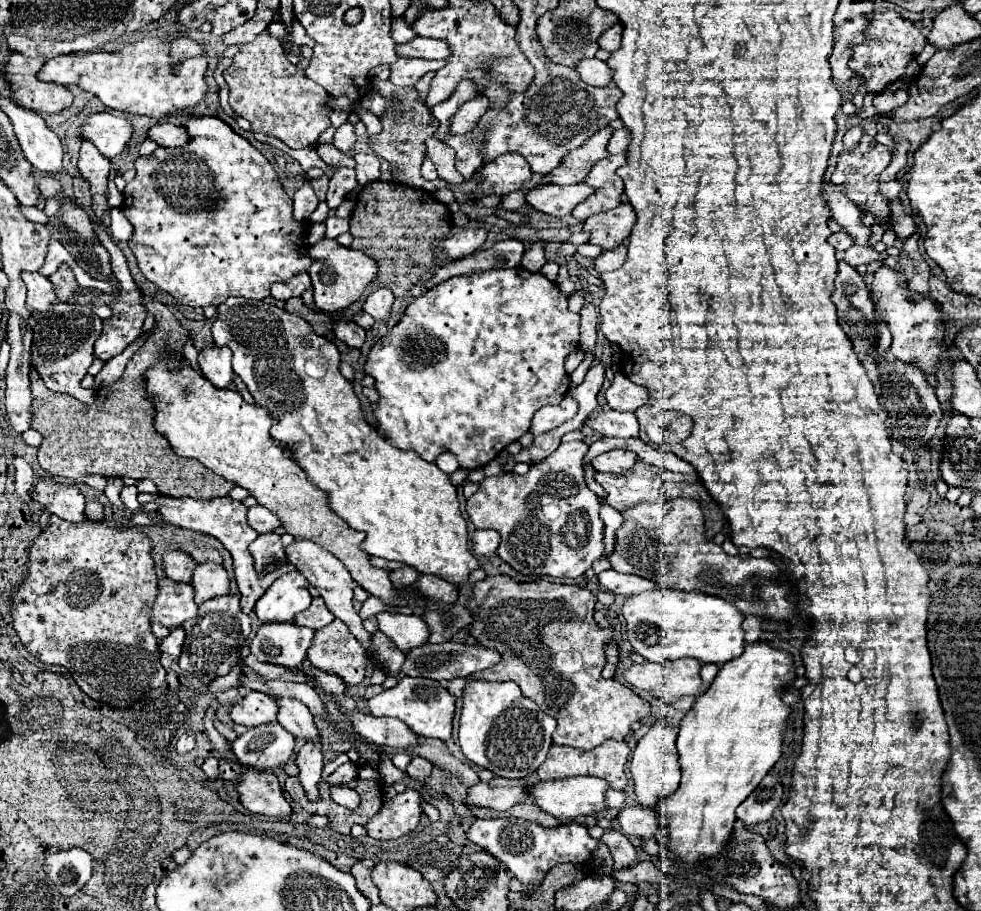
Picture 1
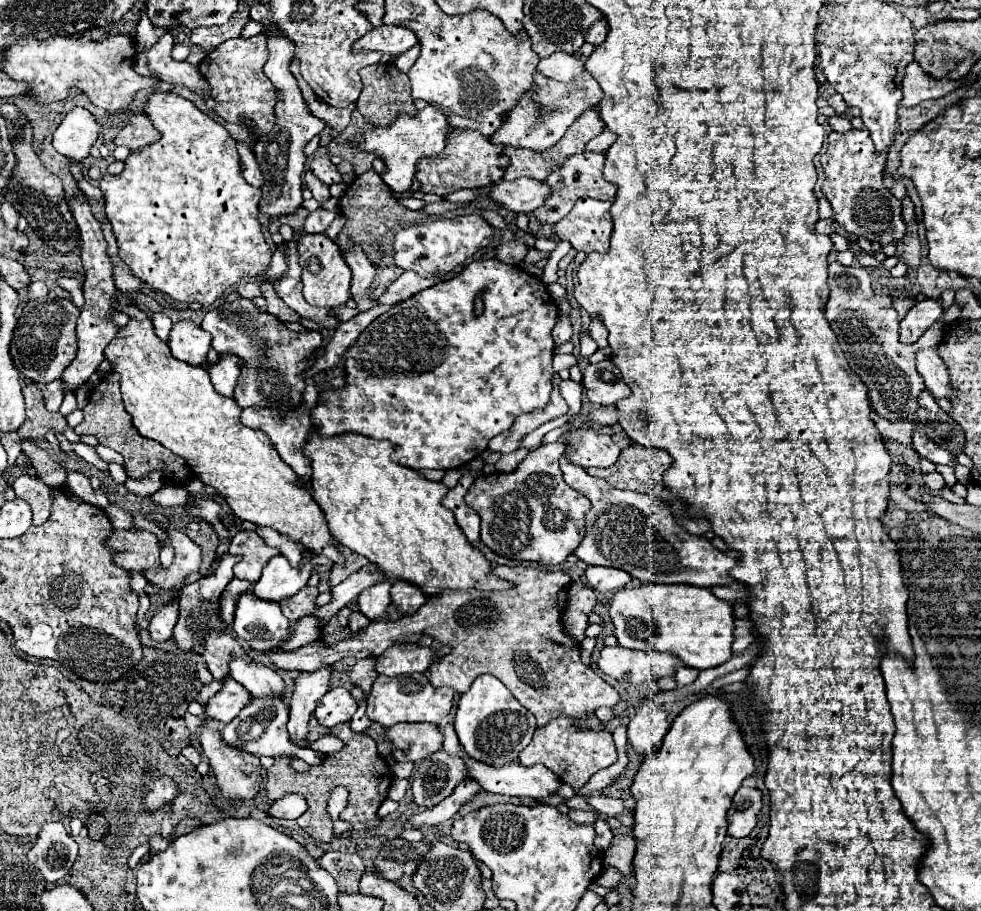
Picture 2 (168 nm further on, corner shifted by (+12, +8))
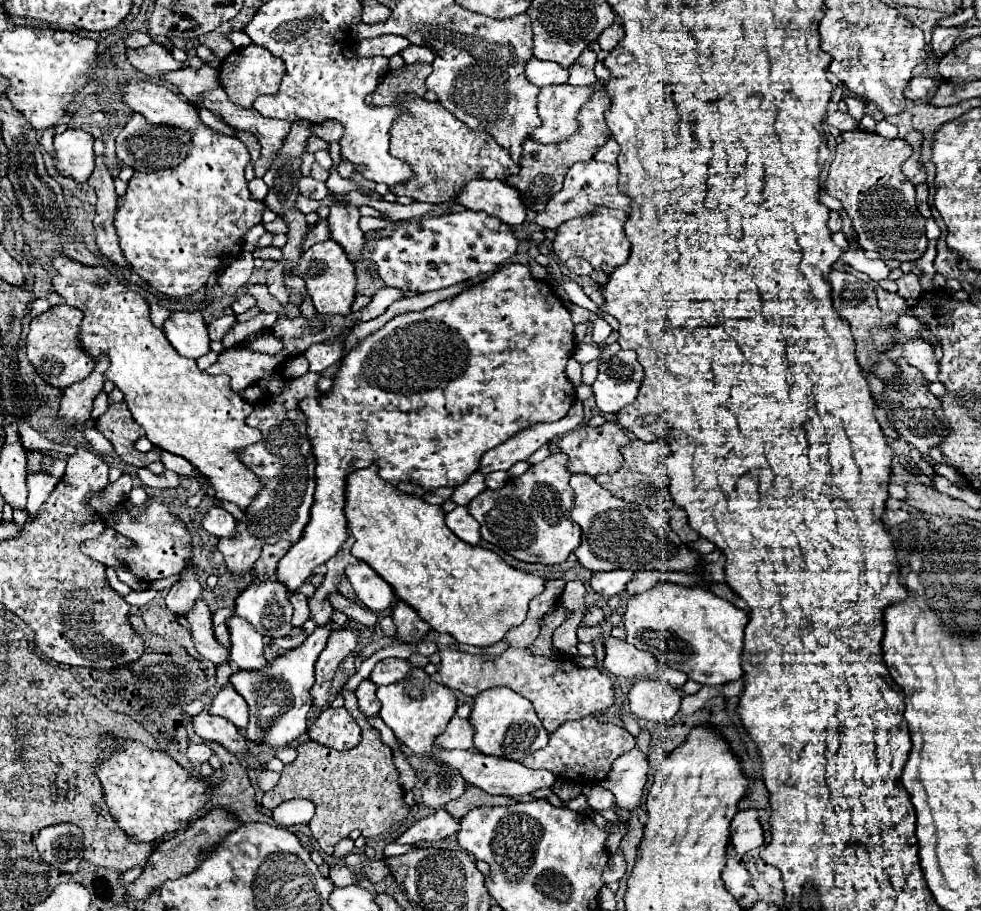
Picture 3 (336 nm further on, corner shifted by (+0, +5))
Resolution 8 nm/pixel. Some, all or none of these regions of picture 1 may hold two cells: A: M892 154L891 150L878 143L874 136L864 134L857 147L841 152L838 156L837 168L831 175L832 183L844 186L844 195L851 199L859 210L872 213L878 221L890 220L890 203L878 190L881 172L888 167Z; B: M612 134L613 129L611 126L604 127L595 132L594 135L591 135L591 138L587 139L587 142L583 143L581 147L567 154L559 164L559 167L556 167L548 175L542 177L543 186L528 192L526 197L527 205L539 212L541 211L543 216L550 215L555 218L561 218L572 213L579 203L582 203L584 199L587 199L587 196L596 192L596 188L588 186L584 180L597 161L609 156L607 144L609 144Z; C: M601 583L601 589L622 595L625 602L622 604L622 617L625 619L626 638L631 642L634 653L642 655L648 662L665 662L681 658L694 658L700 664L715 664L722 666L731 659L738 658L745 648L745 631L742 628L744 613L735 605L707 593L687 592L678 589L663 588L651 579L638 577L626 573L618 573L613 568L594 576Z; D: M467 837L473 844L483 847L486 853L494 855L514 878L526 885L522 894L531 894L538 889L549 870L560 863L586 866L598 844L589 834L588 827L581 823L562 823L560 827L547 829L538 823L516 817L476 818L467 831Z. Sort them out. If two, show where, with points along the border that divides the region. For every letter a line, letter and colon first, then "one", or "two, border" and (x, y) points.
A: one
B: two, border (583, 182), (563, 184), (543, 184)
C: two, border (657, 587), (631, 594), (625, 598)
D: one

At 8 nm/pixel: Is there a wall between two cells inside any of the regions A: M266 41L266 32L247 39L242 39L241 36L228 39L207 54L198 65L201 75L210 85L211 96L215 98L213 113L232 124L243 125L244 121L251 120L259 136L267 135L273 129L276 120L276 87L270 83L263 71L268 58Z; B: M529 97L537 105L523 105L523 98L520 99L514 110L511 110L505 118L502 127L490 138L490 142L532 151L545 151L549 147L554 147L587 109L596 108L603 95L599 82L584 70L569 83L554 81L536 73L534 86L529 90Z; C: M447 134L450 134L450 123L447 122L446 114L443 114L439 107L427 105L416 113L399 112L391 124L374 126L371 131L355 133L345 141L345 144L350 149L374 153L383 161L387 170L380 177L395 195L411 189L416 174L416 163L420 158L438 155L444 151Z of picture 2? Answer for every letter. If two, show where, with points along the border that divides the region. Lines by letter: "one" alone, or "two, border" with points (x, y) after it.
A: one
B: one
C: one

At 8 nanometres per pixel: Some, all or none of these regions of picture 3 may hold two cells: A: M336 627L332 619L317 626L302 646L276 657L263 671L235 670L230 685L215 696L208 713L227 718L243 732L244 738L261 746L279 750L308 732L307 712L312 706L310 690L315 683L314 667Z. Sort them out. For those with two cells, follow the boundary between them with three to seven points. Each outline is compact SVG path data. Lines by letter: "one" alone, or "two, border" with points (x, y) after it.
A: two, border (230, 685), (247, 704), (247, 722), (243, 731)

